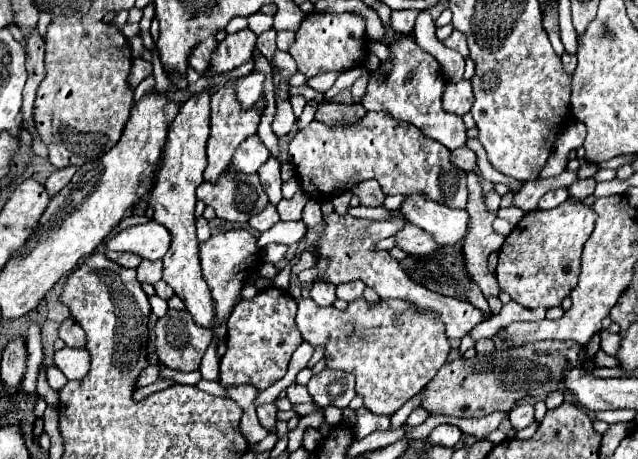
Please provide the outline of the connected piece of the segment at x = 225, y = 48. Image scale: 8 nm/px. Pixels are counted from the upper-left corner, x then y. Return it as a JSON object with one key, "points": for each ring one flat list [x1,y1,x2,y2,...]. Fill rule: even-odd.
{"points":[[245,28,237,34,229,34,223,42,219,42,219,46,213,54,209,76,233,70,233,68,249,62,253,58,255,40,257,40,257,34,251,28]]}

